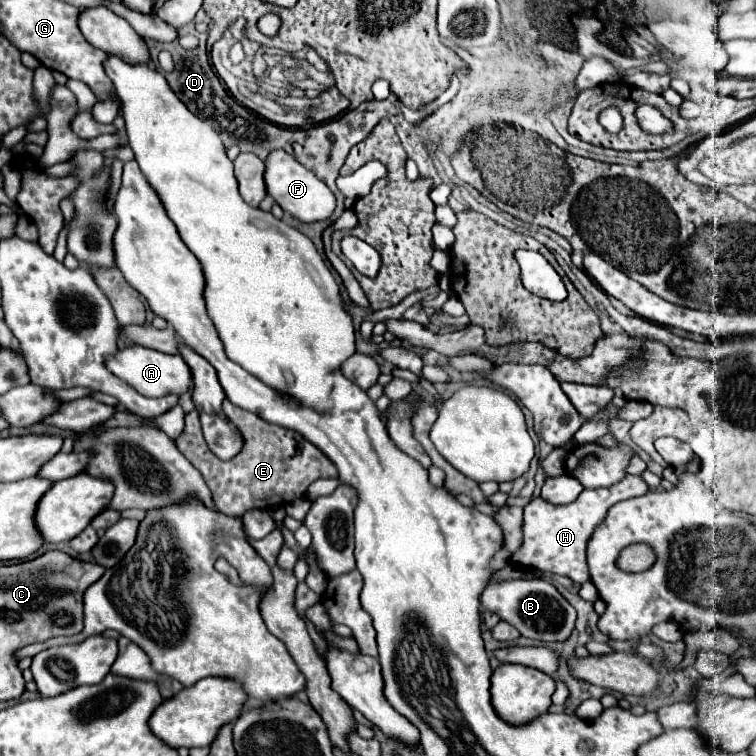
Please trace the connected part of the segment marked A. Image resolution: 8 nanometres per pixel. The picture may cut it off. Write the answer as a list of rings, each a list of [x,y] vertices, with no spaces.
[[[139,345],[125,347],[125,349],[117,351],[115,355],[105,357],[105,367],[145,397],[163,397],[163,395],[169,395],[169,393],[181,395],[191,385],[191,369],[183,361],[183,357],[167,355],[167,353],[147,349],[147,347],[139,347]]]

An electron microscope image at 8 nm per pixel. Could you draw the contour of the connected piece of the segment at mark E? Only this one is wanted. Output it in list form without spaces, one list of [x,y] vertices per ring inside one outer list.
[[[229,399],[223,401],[223,411],[239,427],[245,439],[243,451],[233,459],[221,461],[209,451],[201,433],[199,413],[195,409],[185,415],[185,429],[181,437],[175,439],[175,445],[181,449],[181,453],[203,475],[207,487],[213,493],[215,507],[221,513],[241,519],[243,513],[249,509],[271,509],[273,505],[285,505],[305,497],[307,487],[317,479],[337,479],[335,465],[299,433],[279,425],[271,425],[255,413],[235,407]]]

